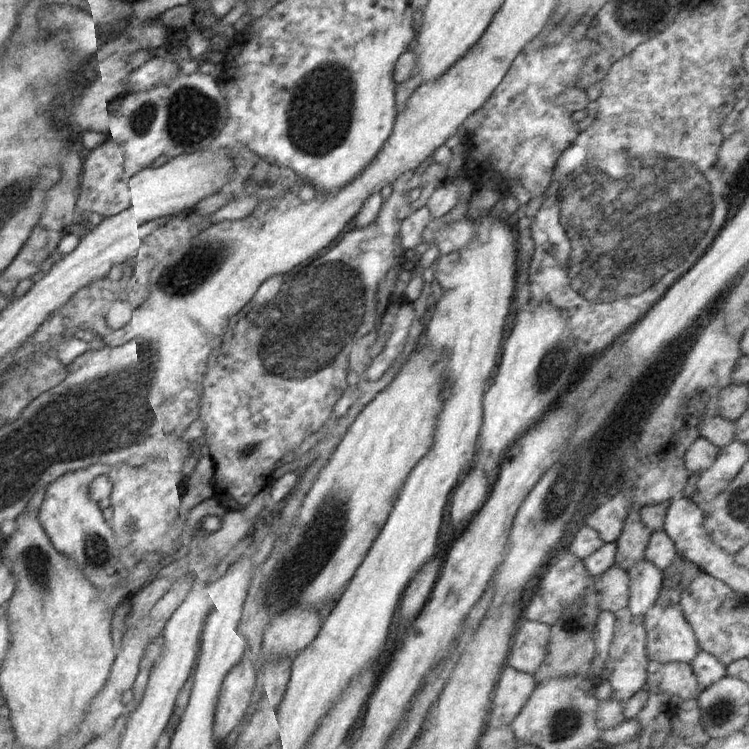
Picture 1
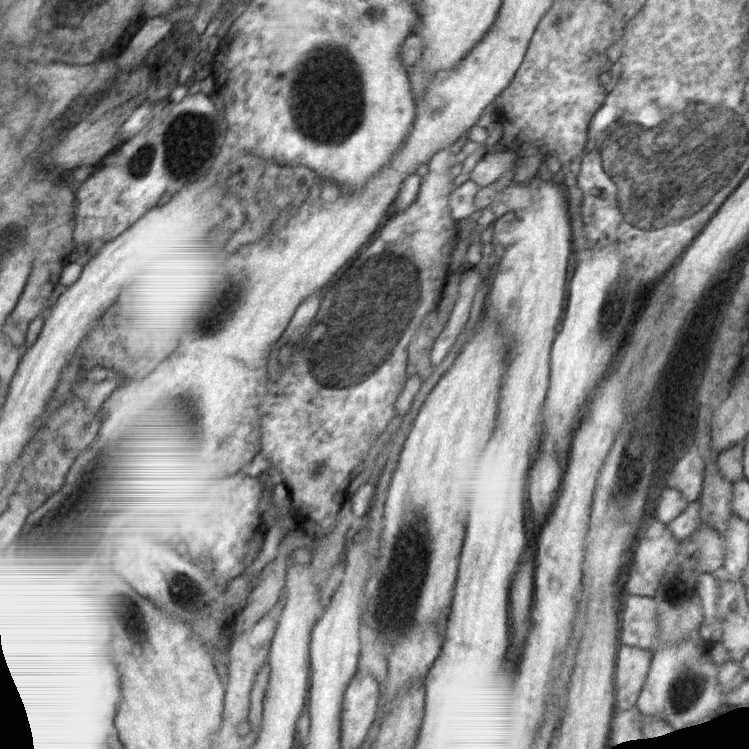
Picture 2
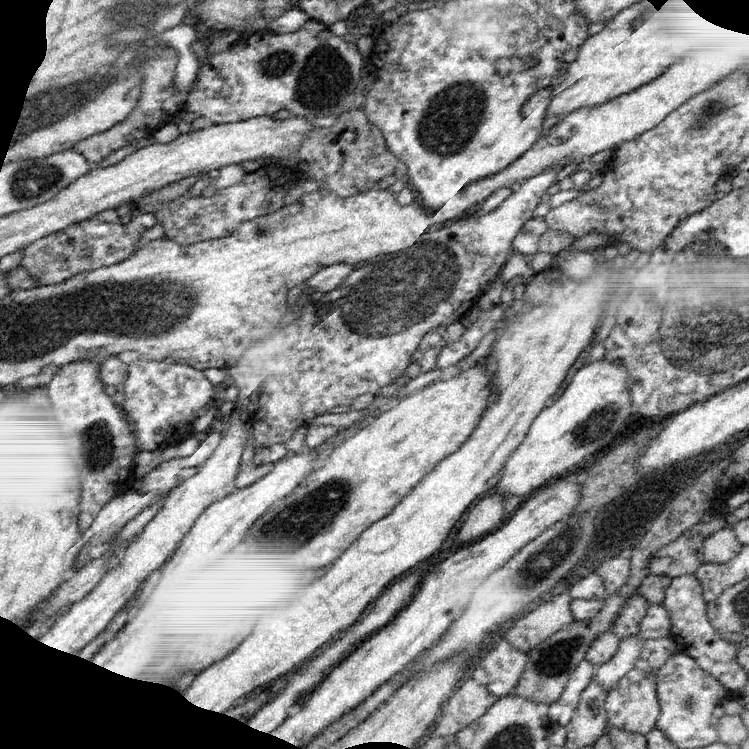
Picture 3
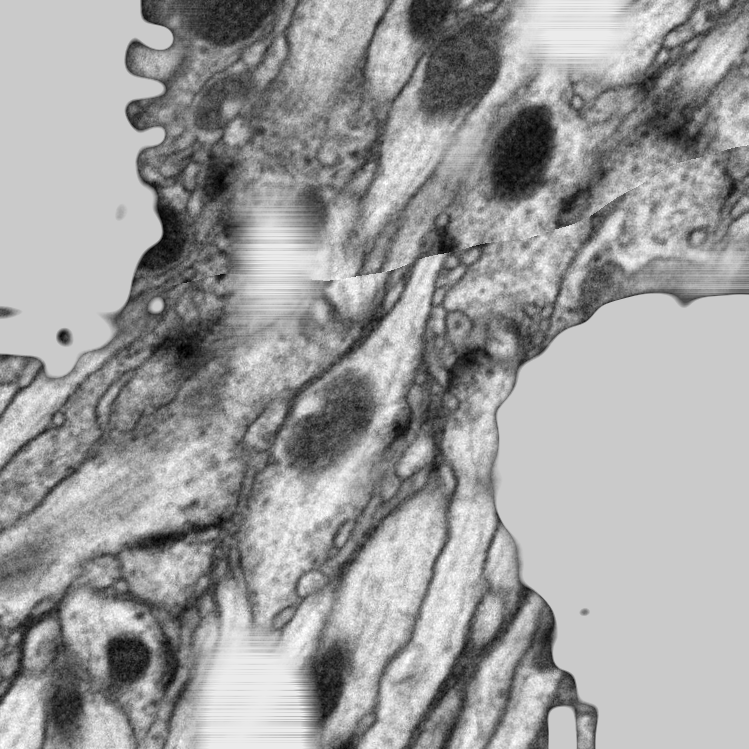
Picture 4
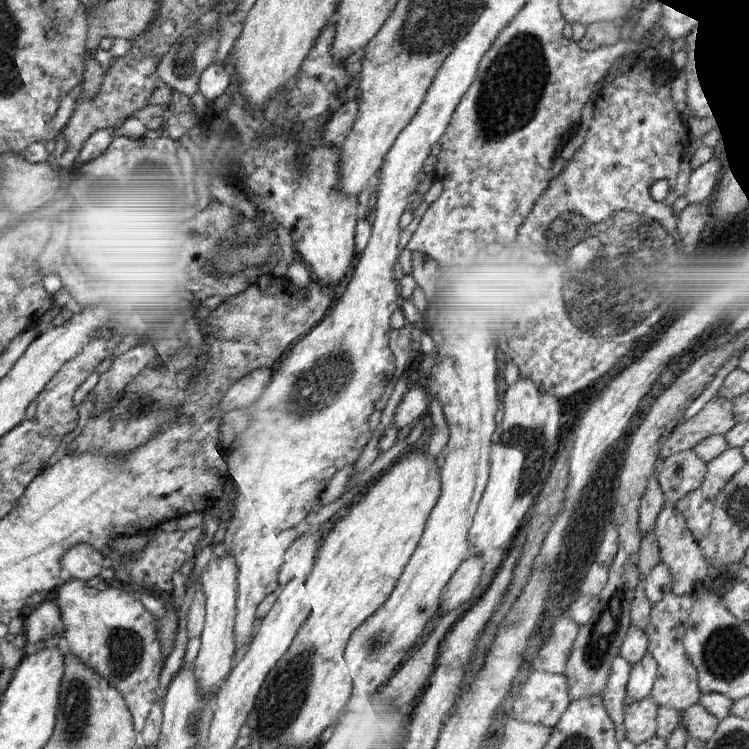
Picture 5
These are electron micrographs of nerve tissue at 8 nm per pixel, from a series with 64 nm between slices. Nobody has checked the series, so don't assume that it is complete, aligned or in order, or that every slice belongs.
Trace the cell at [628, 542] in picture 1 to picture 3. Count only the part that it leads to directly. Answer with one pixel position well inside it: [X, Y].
[634, 610]

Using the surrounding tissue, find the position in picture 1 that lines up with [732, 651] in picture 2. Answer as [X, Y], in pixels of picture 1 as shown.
[619, 691]

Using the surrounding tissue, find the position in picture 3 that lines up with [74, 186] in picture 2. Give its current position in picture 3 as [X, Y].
[213, 50]

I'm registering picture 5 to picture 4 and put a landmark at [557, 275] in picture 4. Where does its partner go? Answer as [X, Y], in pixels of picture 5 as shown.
[516, 214]

